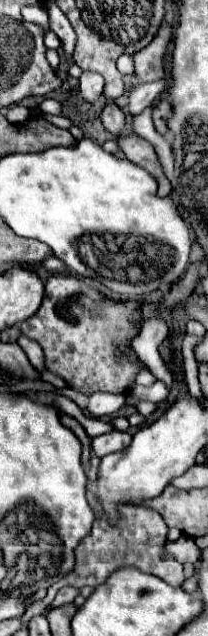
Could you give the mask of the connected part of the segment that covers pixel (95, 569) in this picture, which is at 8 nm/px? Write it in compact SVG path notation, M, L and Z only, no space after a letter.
M121 506L121 522L117 526L111 526L105 522L105 518L95 520L91 534L85 536L79 546L75 548L75 568L57 582L57 586L99 586L107 580L107 576L123 566L135 566L147 574L153 574L161 580L165 580L171 586L179 586L183 578L183 566L171 558L165 552L165 540L167 540L167 524L163 522L161 514L157 514L149 506Z

